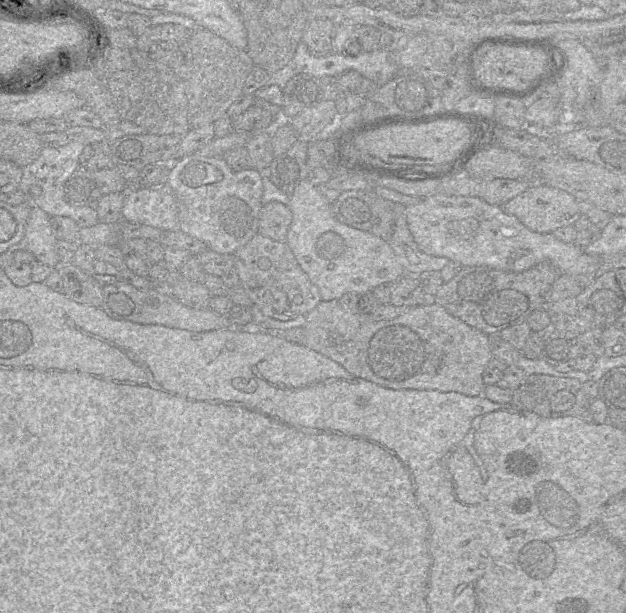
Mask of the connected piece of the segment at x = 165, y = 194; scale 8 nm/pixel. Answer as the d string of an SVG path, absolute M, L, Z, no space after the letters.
M159 185L159 186L144 186L141 188L127 188L126 192L117 192L117 193L124 193L124 204L122 207L122 220L125 220L130 223L137 223L137 224L145 224L149 225L161 230L175 230L178 227L178 210L177 210L177 201L175 198L174 193L170 189L170 187L166 185Z

